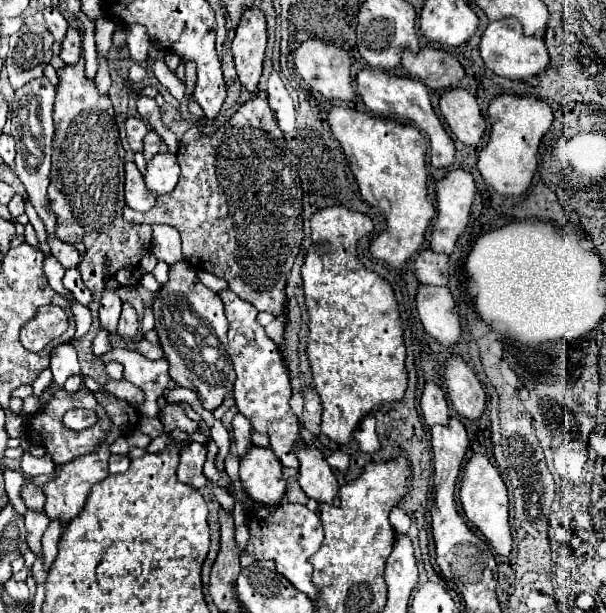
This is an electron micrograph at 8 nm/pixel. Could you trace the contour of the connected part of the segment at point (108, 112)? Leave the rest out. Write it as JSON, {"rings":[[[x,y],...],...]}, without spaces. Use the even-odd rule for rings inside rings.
{"rings":[[[84,58],[76,66],[66,66],[58,72],[60,84],[56,88],[54,102],[54,150],[52,150],[52,178],[48,186],[50,206],[56,214],[56,236],[68,244],[84,244],[86,254],[82,264],[78,266],[84,284],[92,294],[104,290],[104,278],[108,274],[116,274],[122,268],[138,268],[144,254],[150,252],[152,226],[148,224],[132,224],[122,218],[122,210],[126,206],[124,200],[124,148],[118,136],[118,128],[114,122],[114,108],[108,96],[100,96],[96,90],[96,82],[88,80],[84,74]]]}

